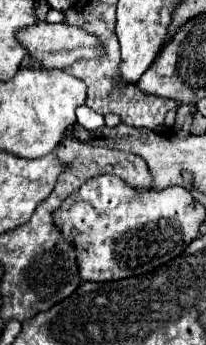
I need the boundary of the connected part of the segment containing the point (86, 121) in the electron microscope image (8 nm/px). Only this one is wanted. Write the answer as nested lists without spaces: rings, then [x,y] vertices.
[[[81,105],[77,109],[77,123],[87,129],[87,131],[97,131],[97,129],[103,129],[105,127],[105,119],[103,115],[95,113],[93,109],[89,109],[87,105]]]

